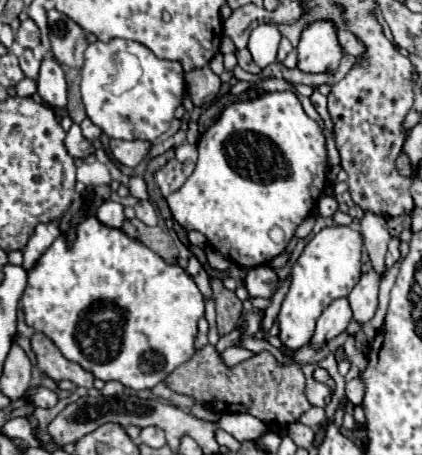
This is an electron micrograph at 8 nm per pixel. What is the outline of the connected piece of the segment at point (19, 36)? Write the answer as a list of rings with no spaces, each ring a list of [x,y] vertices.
[[[26,19],[20,23],[20,29],[16,33],[16,41],[26,49],[34,49],[36,45],[40,45],[40,31],[32,19]]]

